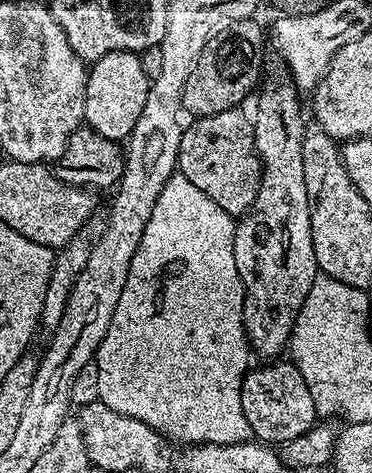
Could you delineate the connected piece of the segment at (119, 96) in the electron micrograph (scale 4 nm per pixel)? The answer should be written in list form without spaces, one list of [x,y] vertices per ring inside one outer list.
[[[126,50],[107,52],[107,56],[92,63],[88,71],[84,125],[99,132],[99,136],[107,136],[107,140],[124,143],[143,113],[143,104],[147,104],[151,79],[143,72],[141,56]]]

